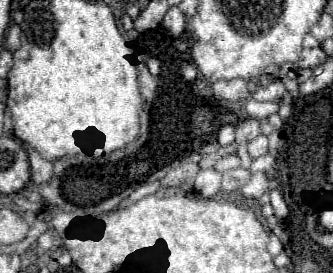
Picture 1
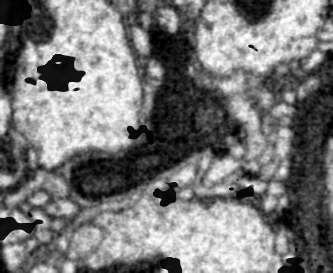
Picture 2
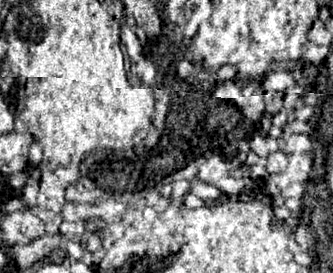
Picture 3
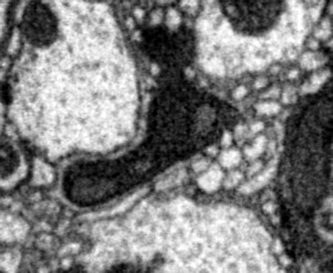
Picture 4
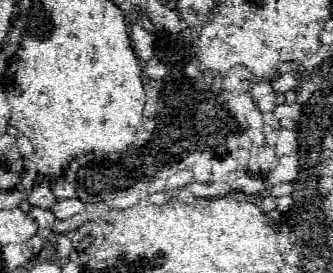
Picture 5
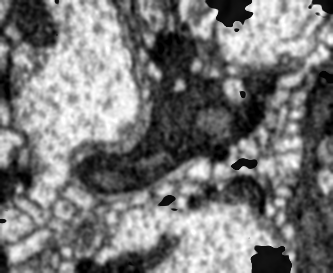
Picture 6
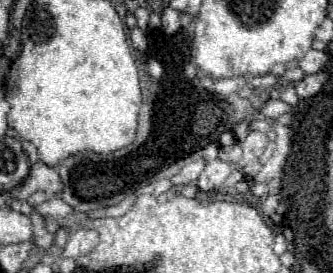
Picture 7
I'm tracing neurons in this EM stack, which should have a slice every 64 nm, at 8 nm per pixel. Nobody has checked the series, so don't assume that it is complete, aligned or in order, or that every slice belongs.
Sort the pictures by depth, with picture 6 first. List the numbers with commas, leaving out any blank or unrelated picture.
6, 3, 5, 2, 7, 4, 1

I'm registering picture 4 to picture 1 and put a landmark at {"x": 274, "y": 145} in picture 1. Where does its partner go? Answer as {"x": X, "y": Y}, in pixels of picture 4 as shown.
{"x": 274, "y": 145}

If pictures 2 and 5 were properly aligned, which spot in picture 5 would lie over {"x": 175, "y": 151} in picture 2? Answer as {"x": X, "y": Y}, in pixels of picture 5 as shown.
{"x": 175, "y": 151}

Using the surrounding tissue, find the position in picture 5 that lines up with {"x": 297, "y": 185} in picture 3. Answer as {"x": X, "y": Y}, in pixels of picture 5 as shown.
{"x": 287, "y": 185}

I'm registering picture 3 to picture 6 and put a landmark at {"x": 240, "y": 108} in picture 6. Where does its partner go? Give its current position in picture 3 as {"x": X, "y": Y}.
{"x": 250, "y": 108}

